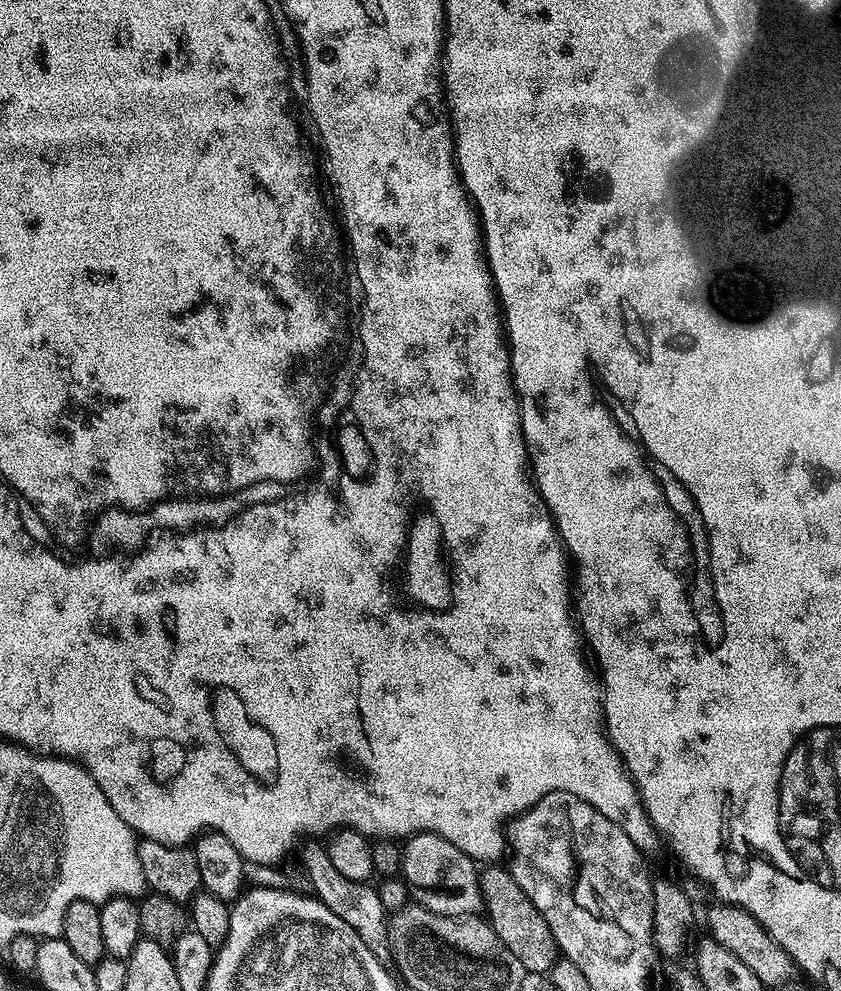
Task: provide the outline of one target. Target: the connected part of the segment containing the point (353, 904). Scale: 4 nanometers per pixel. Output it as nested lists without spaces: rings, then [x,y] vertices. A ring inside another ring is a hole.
[[[320,842],[309,844],[312,845],[304,852],[304,868],[308,871],[308,880],[312,883],[313,888],[311,891],[316,899],[324,903],[334,914],[338,914],[338,918],[342,918],[342,922],[346,922],[346,926],[350,926],[350,930],[354,930],[358,934],[358,938],[362,938],[362,942],[366,942],[366,950],[370,950],[370,954],[374,954],[374,958],[378,958],[381,962],[391,961],[392,950],[388,943],[390,916],[385,912],[382,898],[378,898],[376,888],[371,883],[351,880],[338,874],[338,870],[334,870],[334,862],[330,862],[327,847]]]

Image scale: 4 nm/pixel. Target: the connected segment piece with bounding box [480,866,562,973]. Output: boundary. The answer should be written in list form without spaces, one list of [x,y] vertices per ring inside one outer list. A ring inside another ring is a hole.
[[[488,866],[481,871],[480,889],[484,899],[484,912],[488,925],[502,938],[502,946],[522,962],[525,972],[549,972],[554,962],[561,959],[562,953],[554,934],[550,934],[550,926],[546,926],[546,918],[538,914],[538,906],[526,898],[526,893],[518,882],[514,882],[511,871],[507,867]]]

